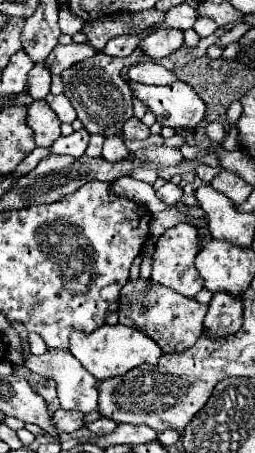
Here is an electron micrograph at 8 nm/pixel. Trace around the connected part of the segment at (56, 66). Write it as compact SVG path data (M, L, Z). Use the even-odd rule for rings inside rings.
M70 43L70 45L56 45L54 51L46 57L46 65L54 75L60 75L64 67L72 67L80 59L92 57L96 51L88 47L88 43Z

